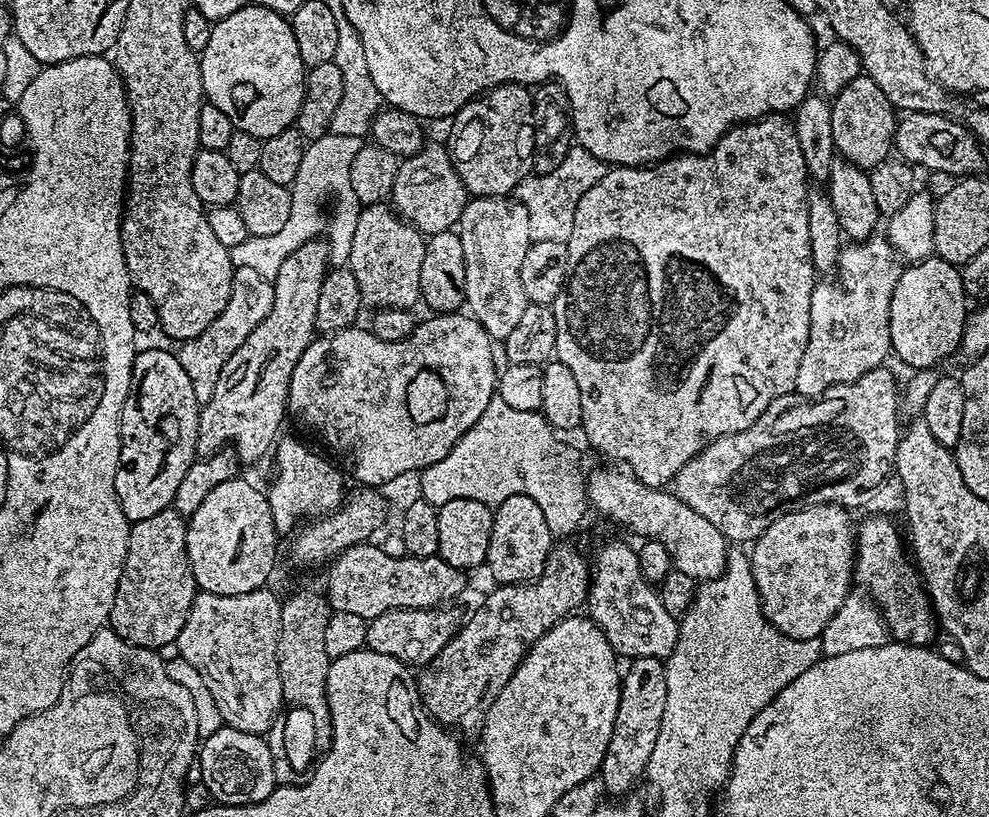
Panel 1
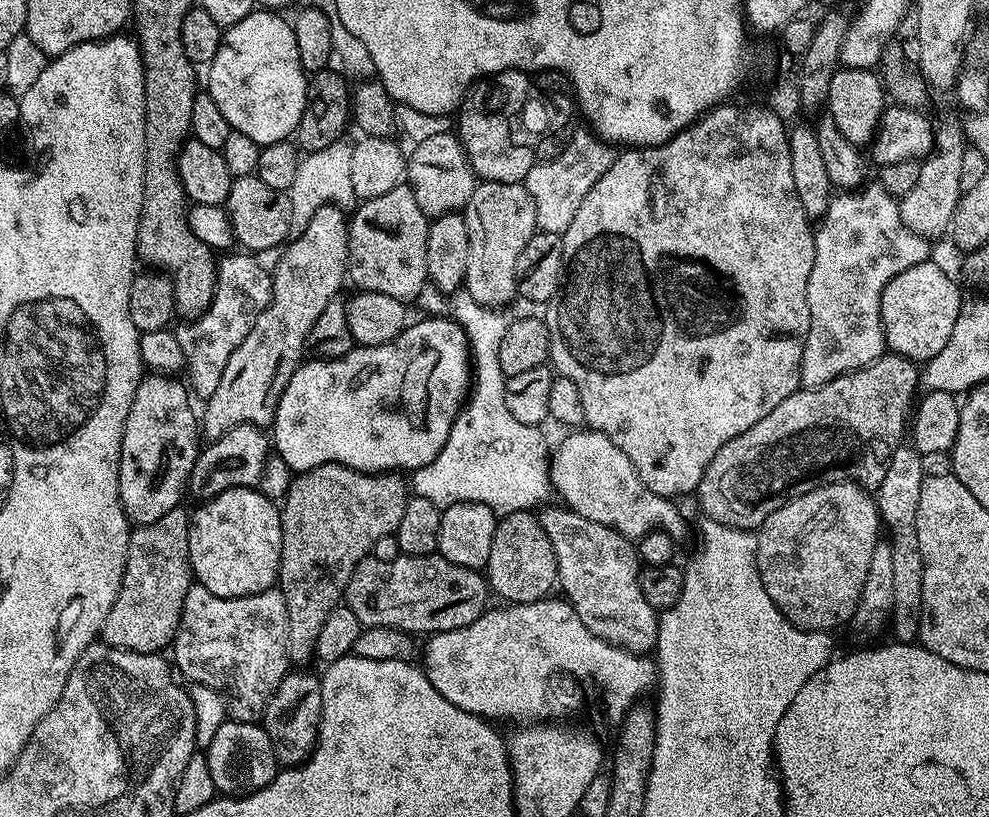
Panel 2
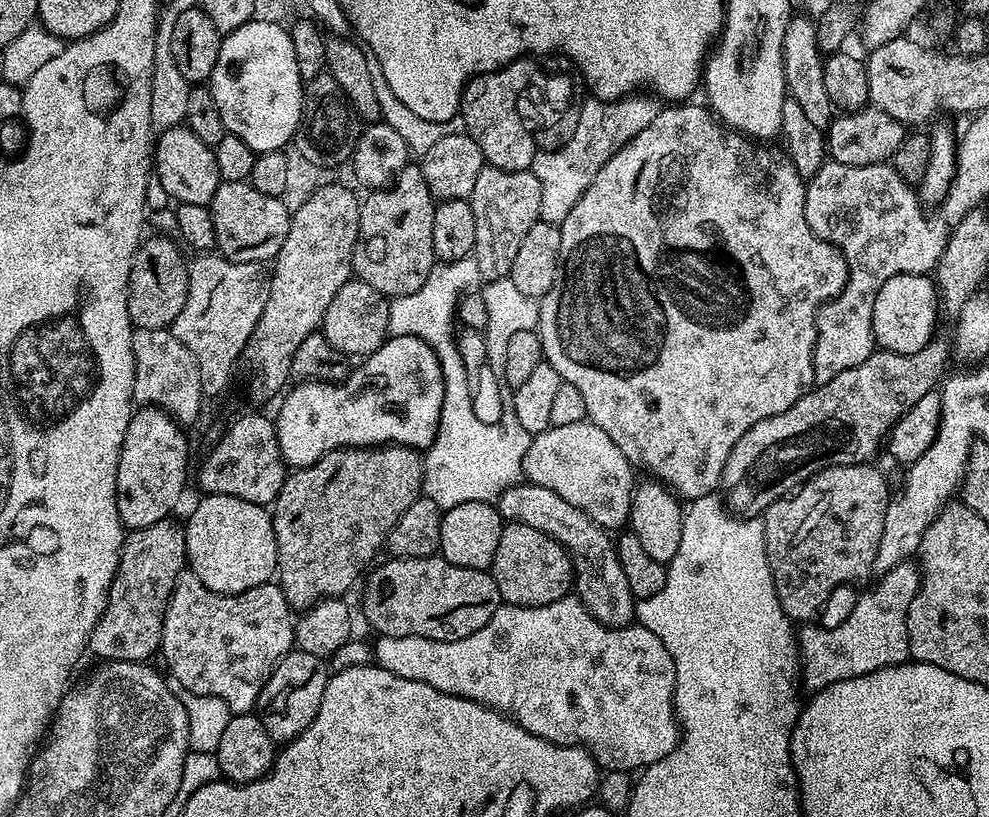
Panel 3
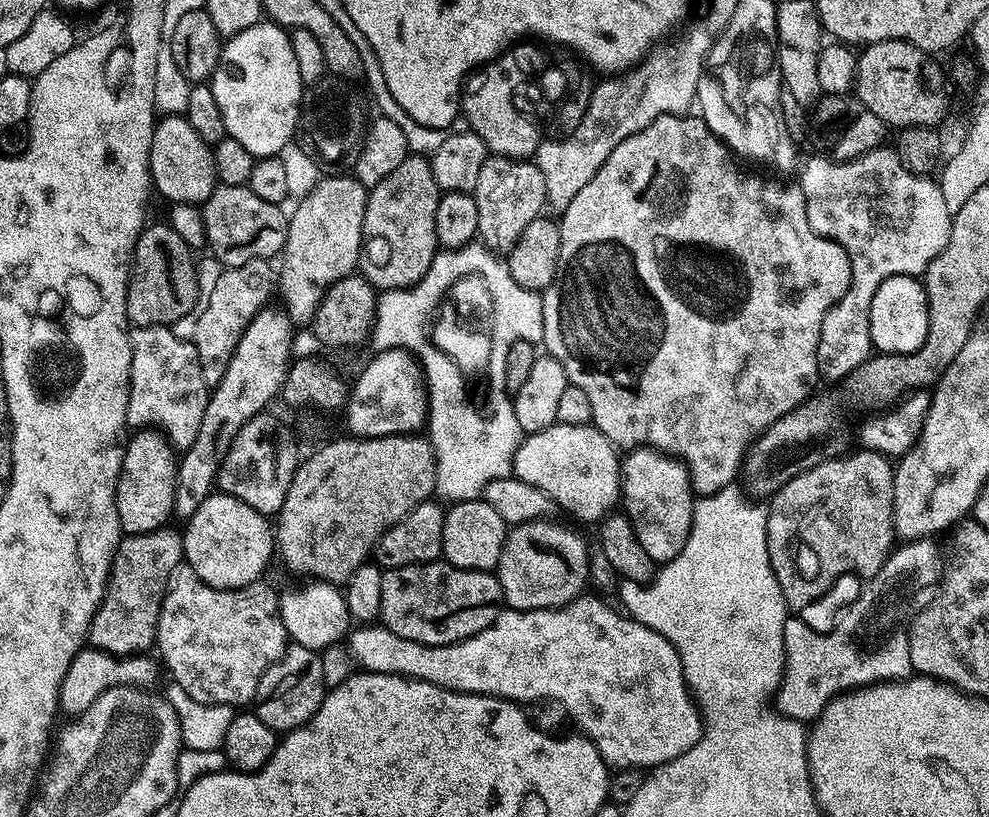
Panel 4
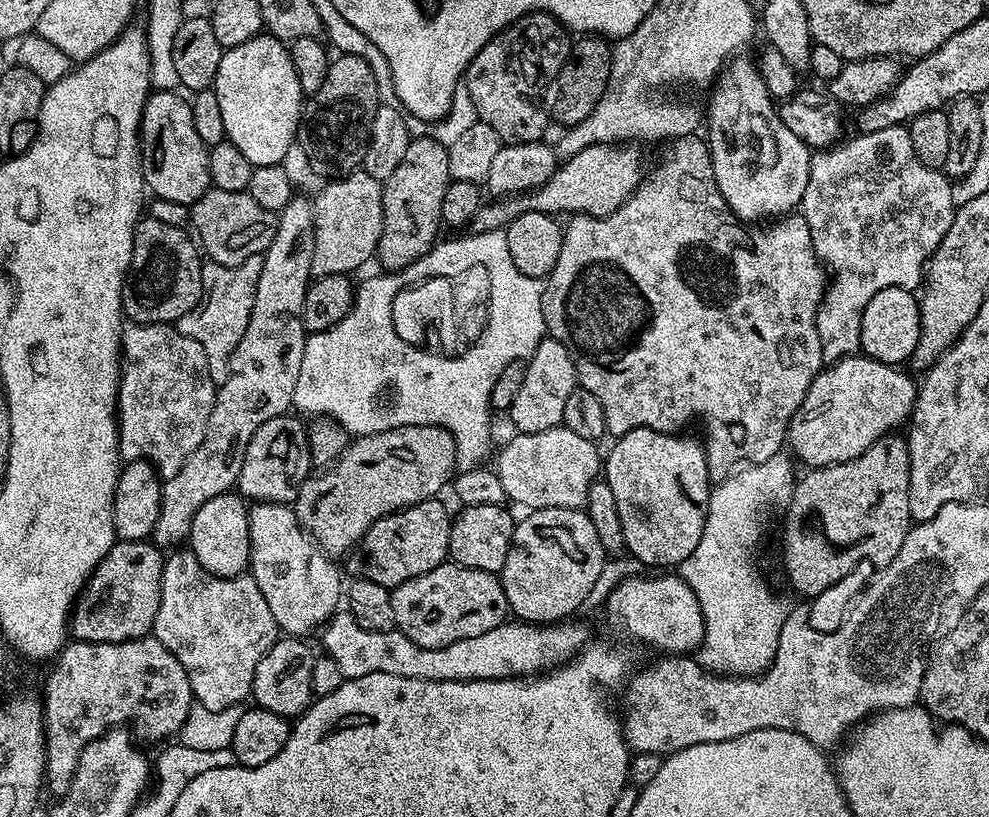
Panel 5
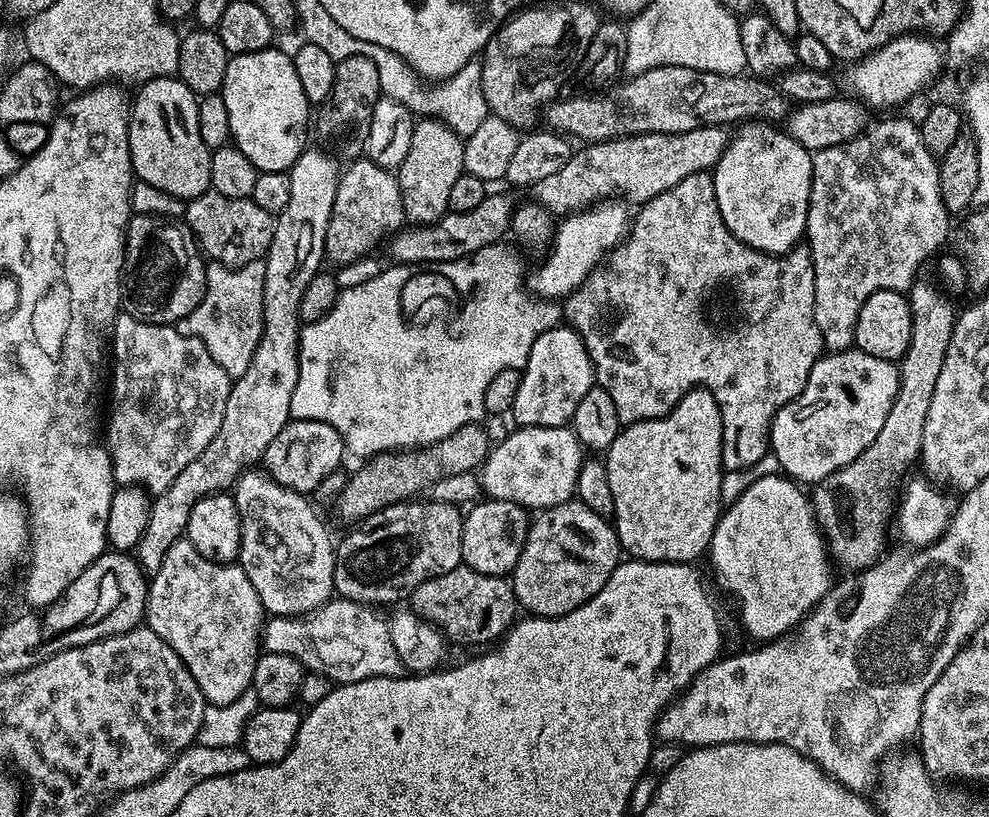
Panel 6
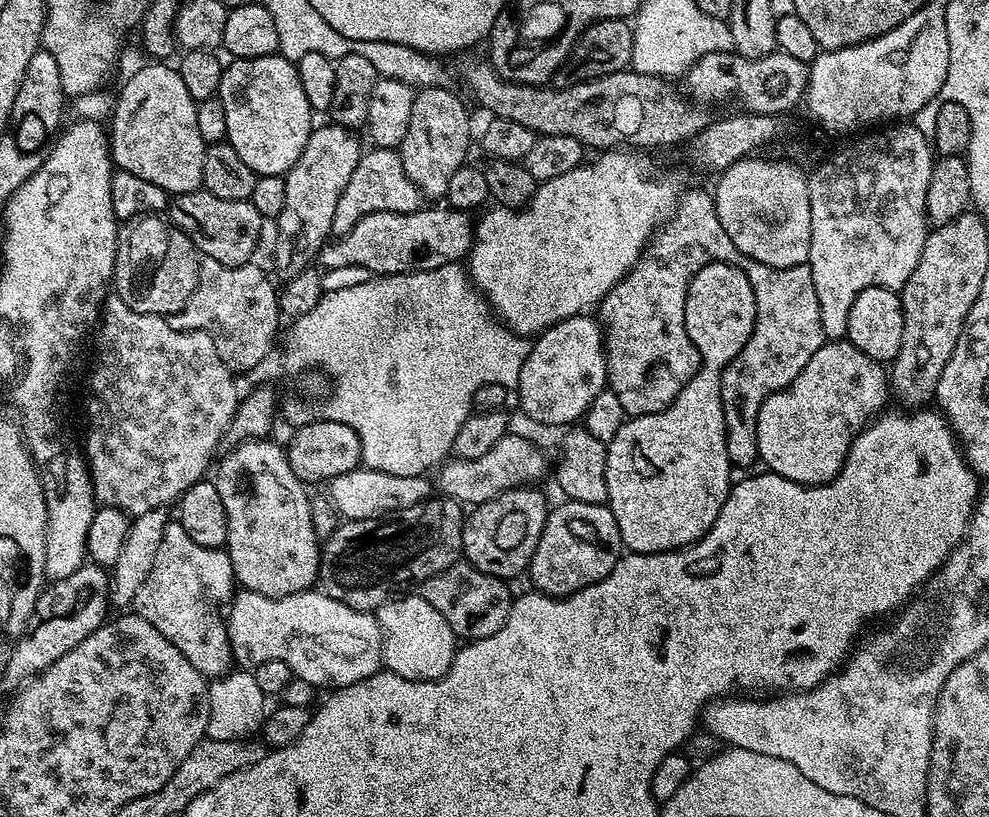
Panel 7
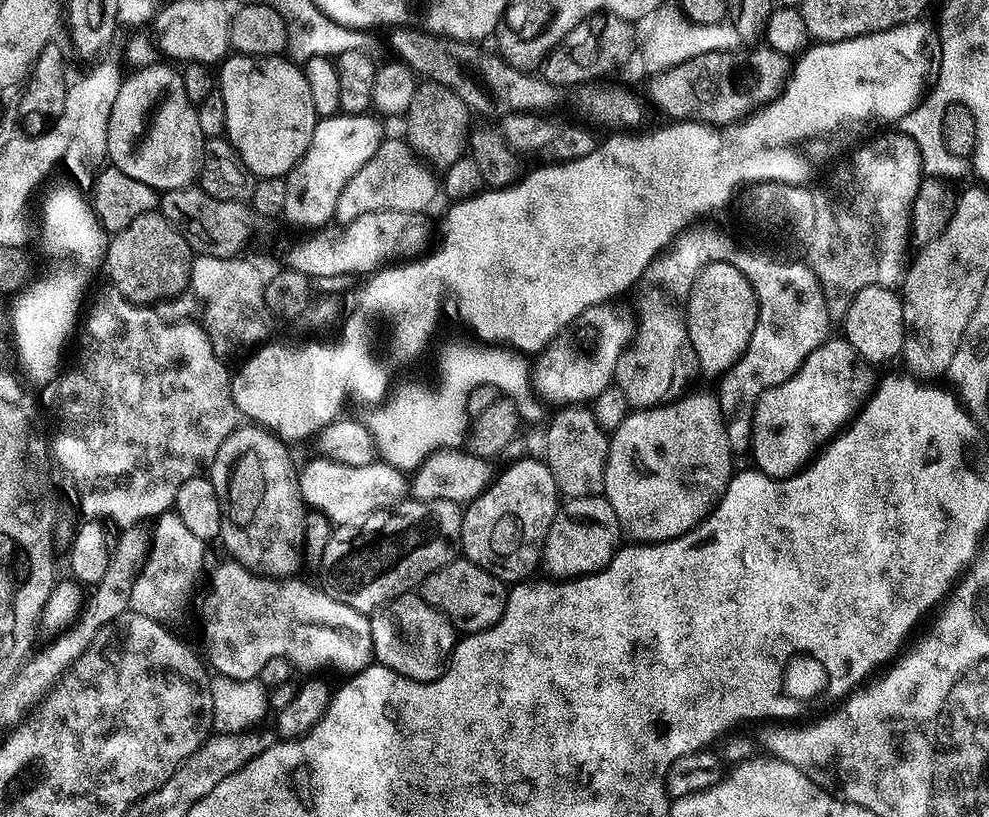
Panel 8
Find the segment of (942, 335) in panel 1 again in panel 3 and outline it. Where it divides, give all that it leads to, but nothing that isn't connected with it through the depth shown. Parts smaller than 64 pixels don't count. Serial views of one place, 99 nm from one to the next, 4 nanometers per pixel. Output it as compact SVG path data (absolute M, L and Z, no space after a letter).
M898 274L878 290L878 298L874 298L874 334L876 343L883 351L897 352L898 354L914 354L922 350L937 335L936 315L941 315L942 301L938 295L935 279L925 274Z

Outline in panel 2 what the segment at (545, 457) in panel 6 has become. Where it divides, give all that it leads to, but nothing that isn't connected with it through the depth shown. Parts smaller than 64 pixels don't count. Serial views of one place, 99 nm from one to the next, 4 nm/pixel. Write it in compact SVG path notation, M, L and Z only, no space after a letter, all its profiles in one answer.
M572 430L560 445L550 452L549 478L555 495L560 495L571 511L590 518L602 526L610 526L629 538L639 538L653 530L668 532L680 538L684 532L684 520L667 496L656 496L638 478L638 470L606 434L591 430Z

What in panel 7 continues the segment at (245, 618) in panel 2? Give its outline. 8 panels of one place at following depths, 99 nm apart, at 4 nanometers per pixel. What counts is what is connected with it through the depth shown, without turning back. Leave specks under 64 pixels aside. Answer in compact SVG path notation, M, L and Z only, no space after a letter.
M170 522L158 545L154 566L150 566L150 575L142 582L142 590L138 590L131 607L135 615L146 618L158 634L178 646L194 670L206 678L219 678L234 664L222 609L231 605L237 588L236 575L224 548L198 546L179 522Z

